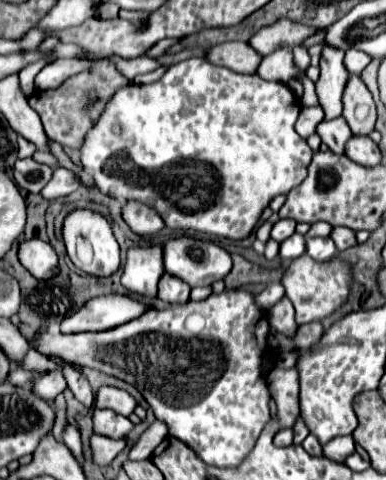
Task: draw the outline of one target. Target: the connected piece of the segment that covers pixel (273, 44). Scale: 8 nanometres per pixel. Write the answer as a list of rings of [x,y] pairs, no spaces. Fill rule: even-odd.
[[[283,18],[279,22],[275,22],[273,26],[265,26],[263,30],[259,30],[253,38],[251,38],[251,46],[261,54],[261,56],[269,56],[271,52],[275,52],[279,46],[287,44],[289,48],[299,46],[307,36],[315,34],[317,30],[311,26],[303,26],[303,24],[293,24],[289,18]]]

